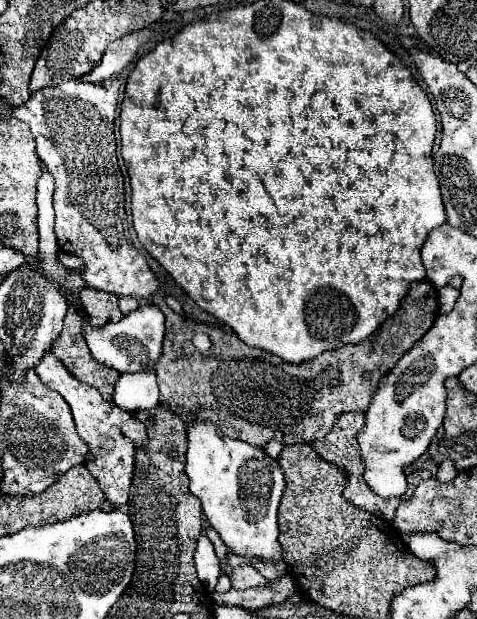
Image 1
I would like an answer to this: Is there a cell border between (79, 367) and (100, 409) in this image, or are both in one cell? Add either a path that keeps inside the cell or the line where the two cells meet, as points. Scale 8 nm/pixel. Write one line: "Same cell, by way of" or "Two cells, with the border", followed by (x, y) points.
Two cells, with the border (55, 354), (75, 378), (78, 378), (81, 382), (86, 382), (89, 386), (93, 386), (94, 389), (97, 389), (103, 395), (105, 400), (111, 401)

